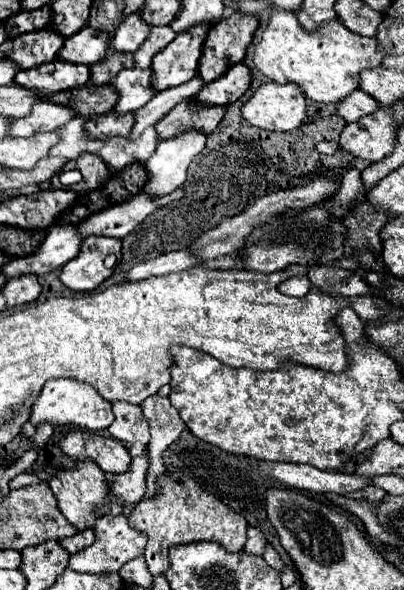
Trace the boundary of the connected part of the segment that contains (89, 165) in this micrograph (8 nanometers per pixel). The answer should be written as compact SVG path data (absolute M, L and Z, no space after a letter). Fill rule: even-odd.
M82 154L80 158L76 158L74 162L72 162L72 166L76 168L76 170L80 170L80 174L82 174L82 182L78 182L78 184L72 184L72 186L68 186L72 192L92 192L92 190L96 190L102 182L106 182L106 178L110 176L110 170L106 168L106 164L98 158L98 156L94 156L94 154Z

